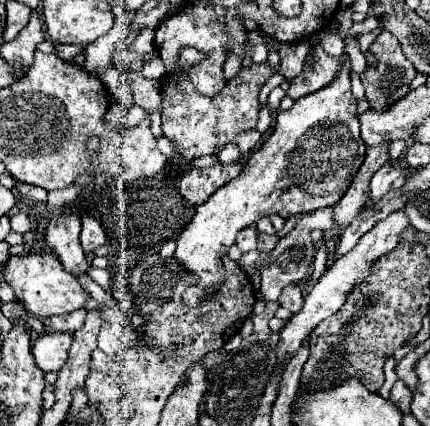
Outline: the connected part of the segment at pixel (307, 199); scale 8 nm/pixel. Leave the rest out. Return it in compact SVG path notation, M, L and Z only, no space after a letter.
M345 61L333 85L303 97L289 111L281 111L271 137L261 149L249 155L243 171L195 209L193 219L177 239L175 251L175 259L183 261L199 279L195 287L185 291L185 305L193 307L201 297L217 291L225 277L221 257L235 243L239 229L245 229L259 217L271 213L277 213L283 219L297 213L313 213L321 207L335 205L345 195L367 149L359 133L357 113L353 113L355 97L351 93L349 69L351 65Z

